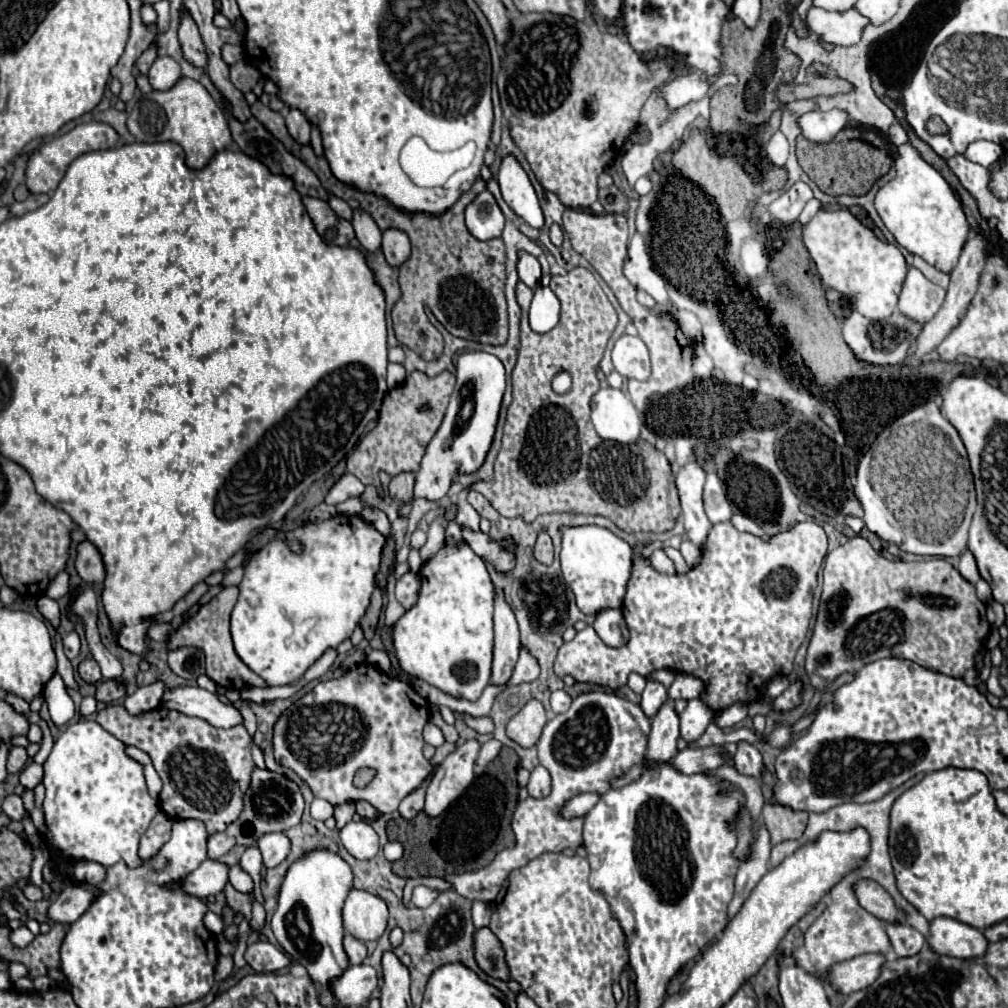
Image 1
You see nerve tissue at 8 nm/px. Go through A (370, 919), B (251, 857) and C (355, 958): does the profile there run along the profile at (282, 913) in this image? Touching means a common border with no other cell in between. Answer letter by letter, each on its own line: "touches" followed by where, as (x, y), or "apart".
A: touches (342, 909)
B: apart
C: touches (344, 951)

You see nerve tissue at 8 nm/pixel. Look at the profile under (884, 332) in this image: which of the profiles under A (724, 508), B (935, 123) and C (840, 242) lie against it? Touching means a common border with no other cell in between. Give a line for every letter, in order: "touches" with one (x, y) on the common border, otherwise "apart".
A: apart
B: apart
C: touches (880, 319)

